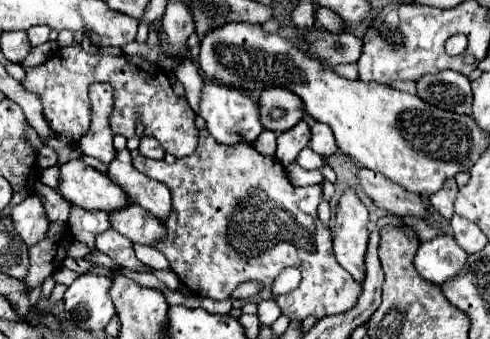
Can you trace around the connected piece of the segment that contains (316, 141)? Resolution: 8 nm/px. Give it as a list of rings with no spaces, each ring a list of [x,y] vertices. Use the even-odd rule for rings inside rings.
[[[314,123],[314,125],[312,125],[310,147],[312,147],[318,155],[332,155],[332,153],[336,153],[338,147],[336,147],[336,139],[334,139],[332,129],[328,129],[328,125]]]

